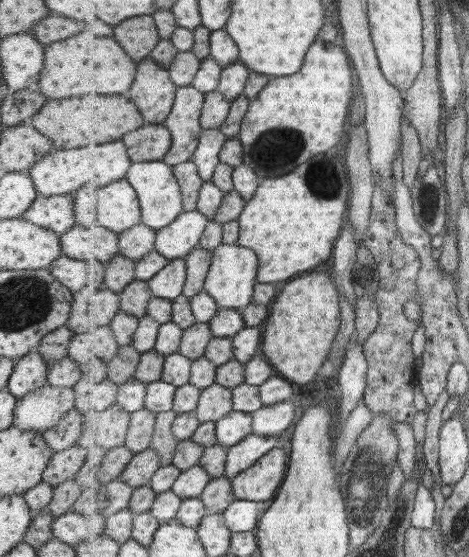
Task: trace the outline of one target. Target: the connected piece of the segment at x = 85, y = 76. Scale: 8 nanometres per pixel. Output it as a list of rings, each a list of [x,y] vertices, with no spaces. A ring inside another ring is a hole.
[[[73,36],[71,40],[53,42],[45,46],[45,64],[39,74],[39,92],[49,98],[71,98],[83,94],[123,94],[129,92],[137,80],[140,63],[111,36]],[[55,56],[55,58],[49,58]],[[61,56],[61,58],[57,58]],[[63,60],[63,66],[61,66]]]

